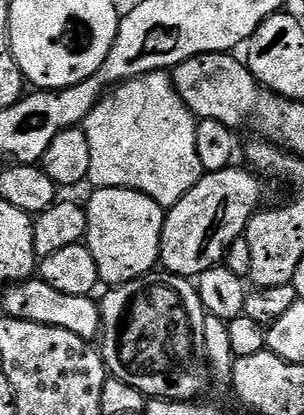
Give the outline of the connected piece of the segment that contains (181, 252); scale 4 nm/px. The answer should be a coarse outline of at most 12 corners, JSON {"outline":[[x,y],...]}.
{"outline":[[205,173],[165,213],[159,265],[195,280],[261,207],[262,180]]}

